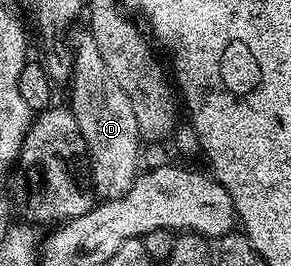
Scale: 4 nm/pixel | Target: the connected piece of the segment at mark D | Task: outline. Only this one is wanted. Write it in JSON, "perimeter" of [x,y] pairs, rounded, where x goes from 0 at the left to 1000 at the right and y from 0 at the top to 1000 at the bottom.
{"perimeter":[[[254,105],[234,128],[241,192],[241,387],[234,410],[254,432],[275,481],[275,511],[296,545],[302,665],[316,711],[340,748],[409,744],[481,650],[474,624],[474,534],[481,508],[467,481],[467,436],[454,425],[454,383],[426,361],[426,331],[399,316],[371,241],[344,214],[330,158],[316,150],[306,109]]]}

